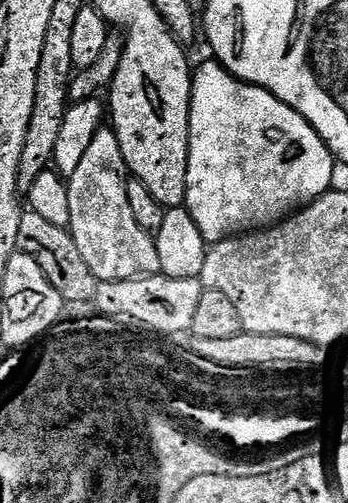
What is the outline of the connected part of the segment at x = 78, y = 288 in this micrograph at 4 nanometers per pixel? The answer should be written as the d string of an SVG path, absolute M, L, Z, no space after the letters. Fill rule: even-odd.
M24 210L17 233L17 249L29 254L29 258L33 258L37 266L41 266L41 271L45 278L49 278L53 290L57 290L57 294L61 294L68 305L94 301L95 291L99 289L101 281L95 277L93 270L89 270L85 258L81 258L81 250L77 250L77 242L73 242L67 228L53 225L32 210Z

